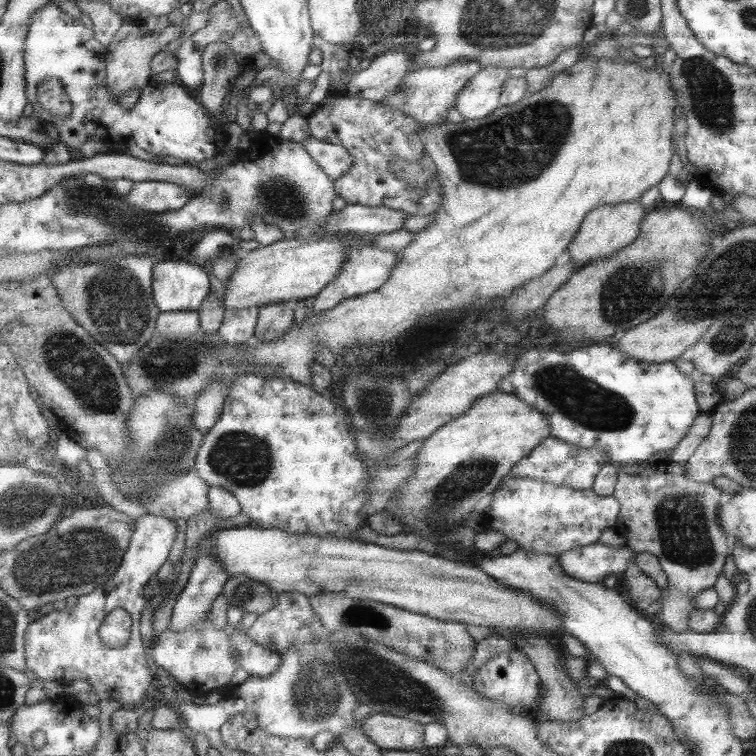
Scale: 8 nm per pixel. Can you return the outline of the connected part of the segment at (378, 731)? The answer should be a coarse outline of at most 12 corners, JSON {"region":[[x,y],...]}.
{"region":[[375,713],[361,724],[383,749],[416,751],[422,723]]}

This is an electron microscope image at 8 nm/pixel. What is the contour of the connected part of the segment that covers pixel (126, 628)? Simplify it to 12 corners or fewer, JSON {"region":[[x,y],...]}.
{"region":[[117,608],[106,616],[100,638],[108,648],[127,645],[133,618]]}

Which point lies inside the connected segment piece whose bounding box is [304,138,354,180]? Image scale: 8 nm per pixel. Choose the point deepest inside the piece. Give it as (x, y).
(336, 160)

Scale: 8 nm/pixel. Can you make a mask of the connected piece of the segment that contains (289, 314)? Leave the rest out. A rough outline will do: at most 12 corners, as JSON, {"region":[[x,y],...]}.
{"region":[[291,302],[261,307],[256,335],[268,343],[296,322]]}

